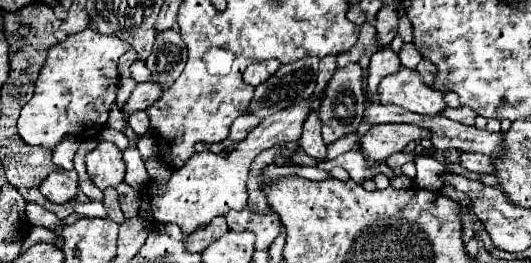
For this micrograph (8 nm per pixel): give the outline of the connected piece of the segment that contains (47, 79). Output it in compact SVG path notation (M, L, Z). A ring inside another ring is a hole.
M85 28L85 32L67 36L57 46L51 46L47 62L35 82L35 94L21 108L17 122L19 136L25 144L53 148L65 136L97 136L97 132L107 124L109 108L115 102L119 84L117 60L129 48L131 46L125 40L99 34L93 28Z

